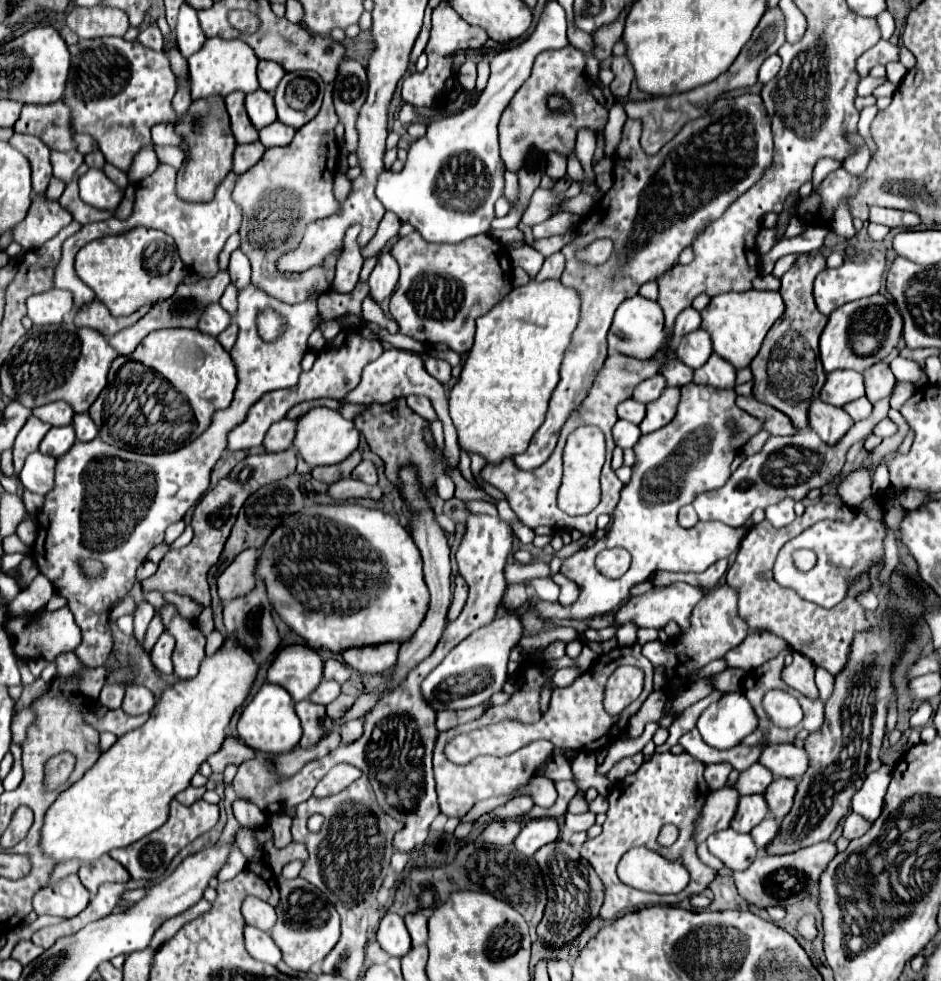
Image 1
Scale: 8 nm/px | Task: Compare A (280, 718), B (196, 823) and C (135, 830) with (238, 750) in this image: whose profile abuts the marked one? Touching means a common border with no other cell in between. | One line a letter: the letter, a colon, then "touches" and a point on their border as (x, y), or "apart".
A: touches (248, 745)
B: apart
C: touches (218, 750)

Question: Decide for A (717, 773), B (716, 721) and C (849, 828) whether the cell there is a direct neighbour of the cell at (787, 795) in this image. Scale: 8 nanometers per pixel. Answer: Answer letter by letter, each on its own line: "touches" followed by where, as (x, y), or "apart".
A: apart
B: apart
C: apart

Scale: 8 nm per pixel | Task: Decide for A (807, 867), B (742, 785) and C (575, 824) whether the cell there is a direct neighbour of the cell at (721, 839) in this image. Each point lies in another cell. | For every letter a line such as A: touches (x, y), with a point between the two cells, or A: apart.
A: touches (747, 867)
B: apart
C: apart

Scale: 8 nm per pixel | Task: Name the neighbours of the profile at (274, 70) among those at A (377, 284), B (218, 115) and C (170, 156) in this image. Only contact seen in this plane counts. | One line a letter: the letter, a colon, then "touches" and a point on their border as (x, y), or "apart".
A: apart
B: apart
C: apart

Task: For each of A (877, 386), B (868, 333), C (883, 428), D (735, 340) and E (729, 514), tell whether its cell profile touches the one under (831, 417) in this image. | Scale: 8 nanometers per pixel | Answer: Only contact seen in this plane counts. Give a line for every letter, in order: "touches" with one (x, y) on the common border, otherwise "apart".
A: apart
B: apart
C: apart
D: apart
E: touches (826, 441)

